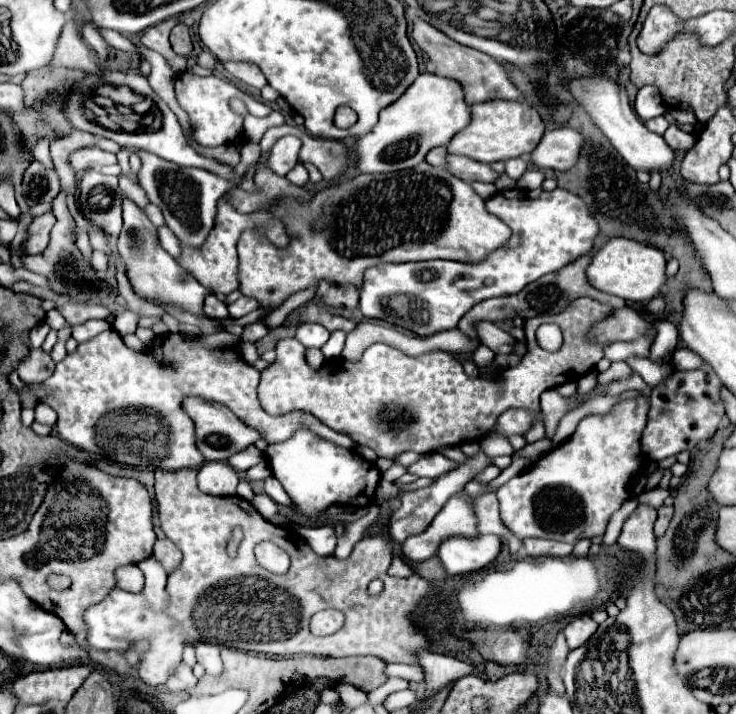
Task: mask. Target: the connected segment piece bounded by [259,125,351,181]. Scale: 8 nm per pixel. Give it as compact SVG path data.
M281 125L267 130L259 142L261 151L270 150L270 142L276 142L286 135L295 135L301 139L303 145L299 151L299 161L313 163L321 171L325 181L339 179L351 163L351 149L343 141L313 137L303 127L291 127L291 125Z

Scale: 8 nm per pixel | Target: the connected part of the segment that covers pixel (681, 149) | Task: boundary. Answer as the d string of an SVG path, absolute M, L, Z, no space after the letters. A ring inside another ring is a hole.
M669 125L669 129L665 131L663 139L665 139L667 143L671 143L671 147L673 147L675 153L687 153L687 151L693 147L697 135L695 135L695 133L685 133L685 131L681 131L677 125Z

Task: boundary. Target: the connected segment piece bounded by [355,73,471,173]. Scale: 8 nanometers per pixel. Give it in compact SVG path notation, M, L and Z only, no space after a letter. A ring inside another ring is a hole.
M421 73L415 83L391 107L381 111L375 129L357 141L357 165L363 173L391 173L411 169L423 161L429 149L447 145L445 139L453 139L453 135L465 129L469 125L469 119L469 105L465 103L461 83L435 73ZM411 139L419 141L419 149L415 155L409 157L403 145L407 145Z

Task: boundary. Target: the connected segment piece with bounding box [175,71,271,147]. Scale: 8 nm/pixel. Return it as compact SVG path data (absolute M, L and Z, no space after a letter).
M183 71L175 77L175 95L177 95L177 101L179 105L187 111L189 119L191 119L191 127L193 127L193 135L197 139L199 145L203 147L219 147L219 145L225 145L225 143L233 143L233 141L239 141L241 139L241 129L243 129L243 117L237 115L231 107L229 107L229 99L237 97L245 103L247 111L255 117L265 117L271 113L271 107L267 107L265 103L261 101L255 101L253 97L249 97L247 93L239 91L235 85L215 77L215 75L209 75L209 77L199 77L191 71Z

